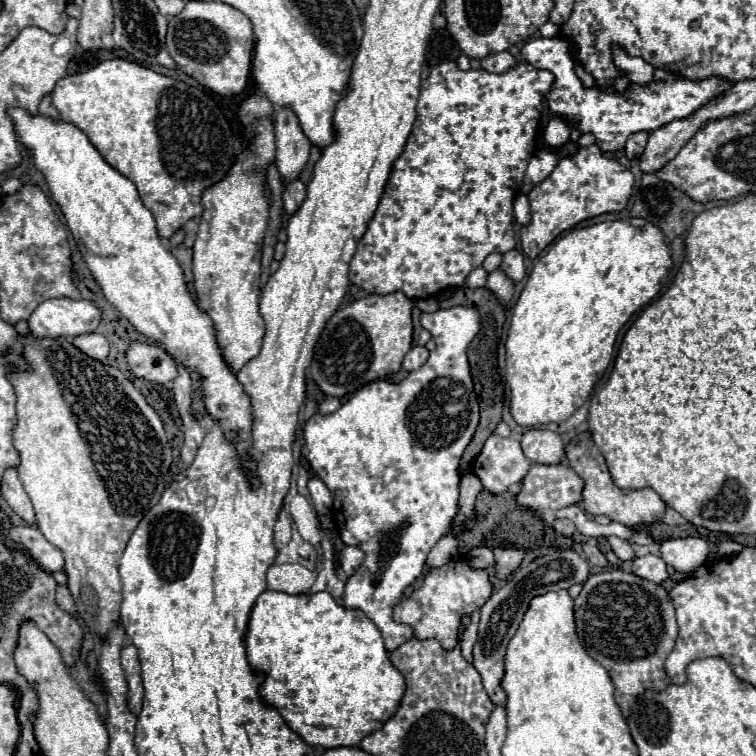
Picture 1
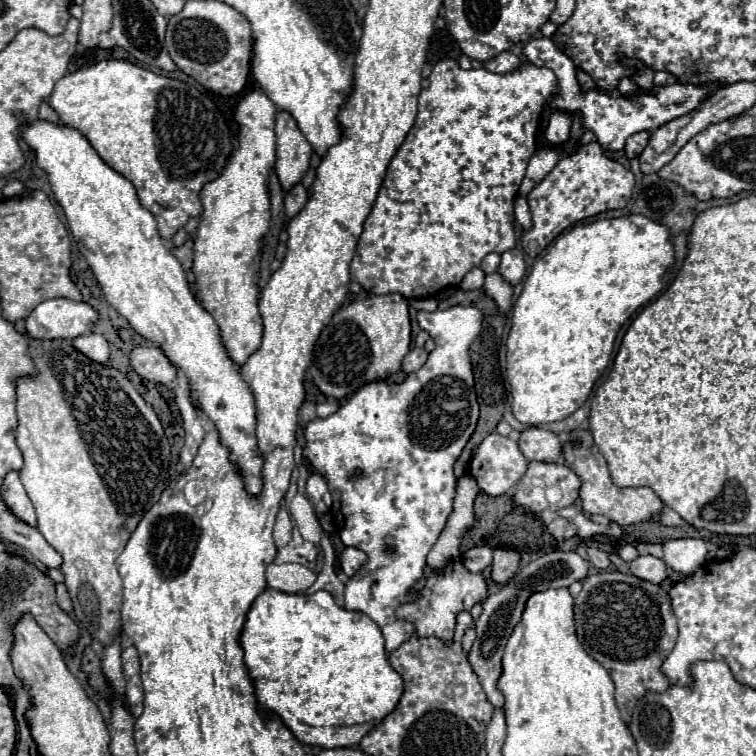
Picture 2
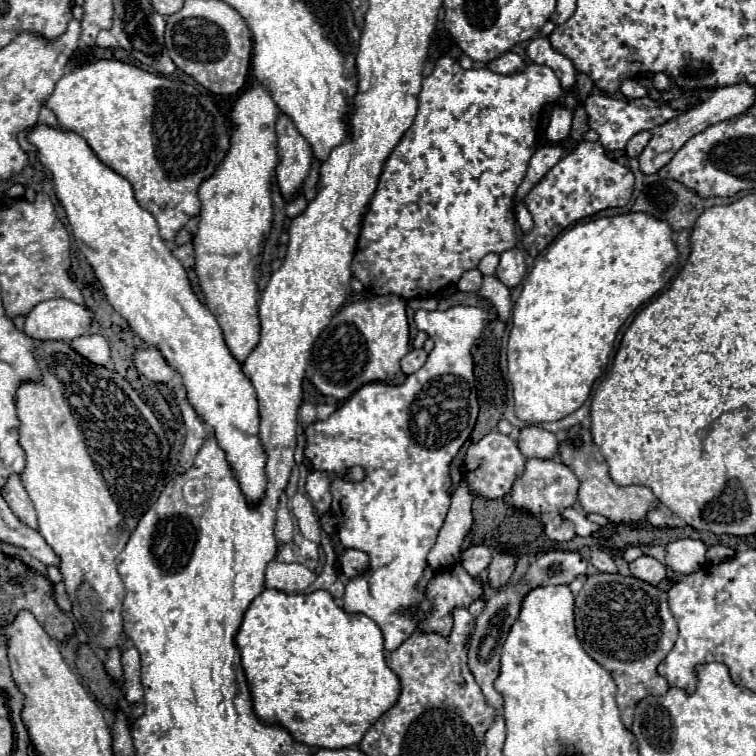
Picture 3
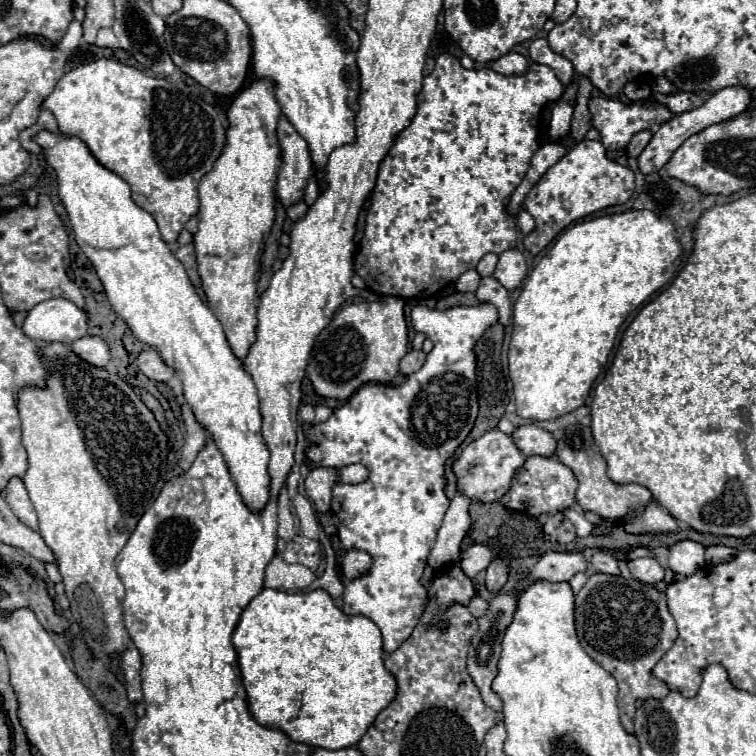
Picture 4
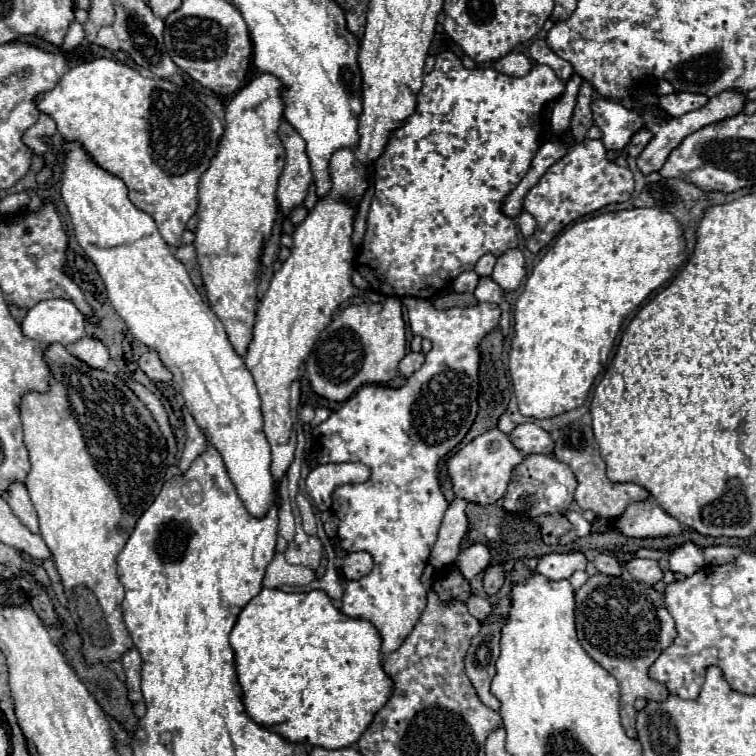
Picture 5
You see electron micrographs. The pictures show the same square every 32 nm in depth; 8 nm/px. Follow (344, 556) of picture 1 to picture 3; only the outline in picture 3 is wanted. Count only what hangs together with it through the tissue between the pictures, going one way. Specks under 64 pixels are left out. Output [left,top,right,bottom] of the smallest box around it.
[342,550,368,578]

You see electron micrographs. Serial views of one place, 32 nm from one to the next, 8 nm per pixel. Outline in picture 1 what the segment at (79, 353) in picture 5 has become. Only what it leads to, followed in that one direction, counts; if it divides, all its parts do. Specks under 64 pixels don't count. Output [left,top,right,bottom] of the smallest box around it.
[72,334,108,362]

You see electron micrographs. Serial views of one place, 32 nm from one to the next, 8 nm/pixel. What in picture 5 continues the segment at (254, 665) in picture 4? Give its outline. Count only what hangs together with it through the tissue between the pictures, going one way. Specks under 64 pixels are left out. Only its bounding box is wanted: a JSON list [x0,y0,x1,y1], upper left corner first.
[230,588,392,750]

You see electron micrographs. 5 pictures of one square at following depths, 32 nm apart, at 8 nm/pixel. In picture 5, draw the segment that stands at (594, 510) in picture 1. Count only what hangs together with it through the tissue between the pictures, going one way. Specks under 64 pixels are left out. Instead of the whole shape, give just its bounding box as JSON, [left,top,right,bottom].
[554,420,648,518]

